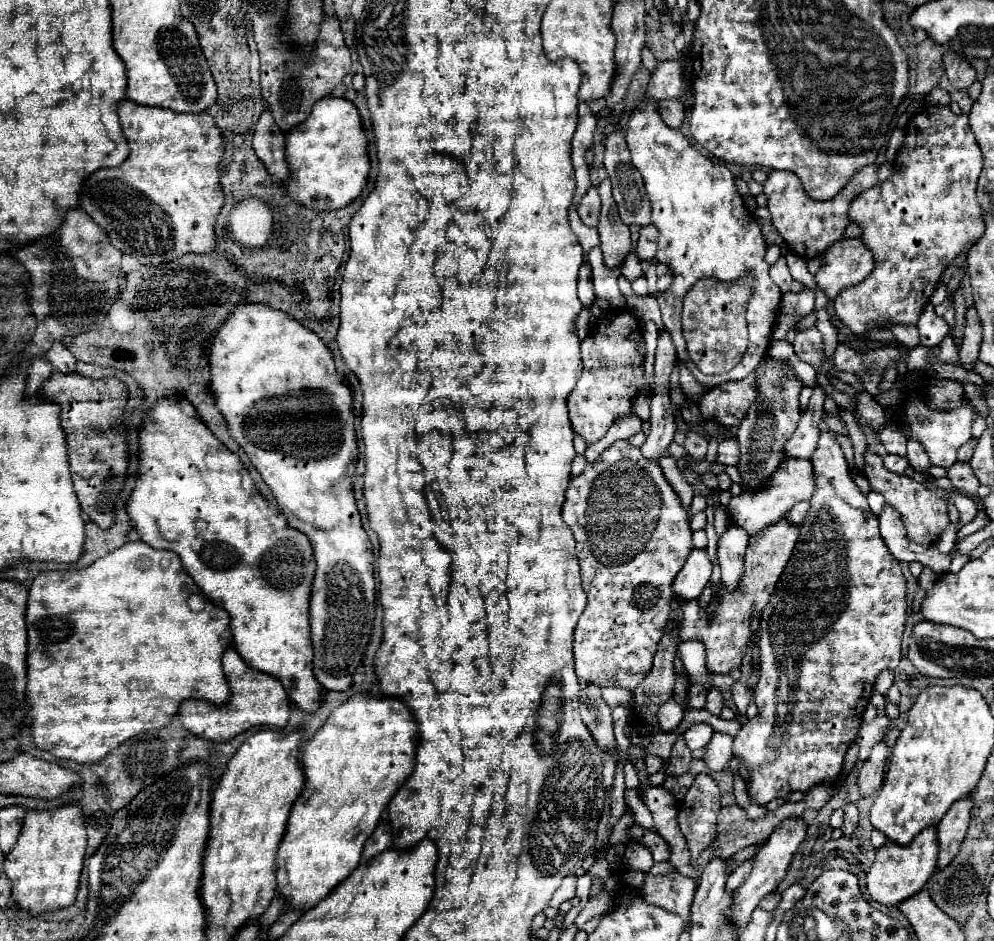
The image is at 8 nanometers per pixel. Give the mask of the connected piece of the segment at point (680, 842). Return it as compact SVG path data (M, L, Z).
M634 759L632 763L636 765L636 771L640 773L640 787L644 787L642 801L650 809L658 833L670 845L670 851L672 851L670 853L670 863L676 867L678 873L682 873L684 877L696 879L696 883L698 883L700 875L692 875L688 845L686 845L686 839L684 839L684 835L682 835L682 831L676 823L678 801L664 787L646 787L648 785L648 773L646 773L646 767L644 767L644 759Z

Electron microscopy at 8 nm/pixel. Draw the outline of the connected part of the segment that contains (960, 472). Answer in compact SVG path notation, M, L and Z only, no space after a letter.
M956 461L952 467L946 469L946 477L954 483L954 487L962 489L962 491L968 491L968 493L976 493L978 491L978 479L976 475L972 473L972 467L968 463L962 463L962 461Z

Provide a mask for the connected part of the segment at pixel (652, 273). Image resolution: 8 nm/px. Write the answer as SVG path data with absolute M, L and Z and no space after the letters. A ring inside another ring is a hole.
M654 258L650 268L644 273L644 277L647 280L649 290L654 297L657 297L659 292L657 291L658 276L656 273L656 265L658 261Z

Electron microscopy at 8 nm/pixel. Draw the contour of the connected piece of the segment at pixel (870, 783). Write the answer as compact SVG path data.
M880 741L872 747L870 757L862 763L862 767L858 771L858 789L860 789L862 797L872 797L882 787L888 755L890 755L890 751L888 751L886 741Z

